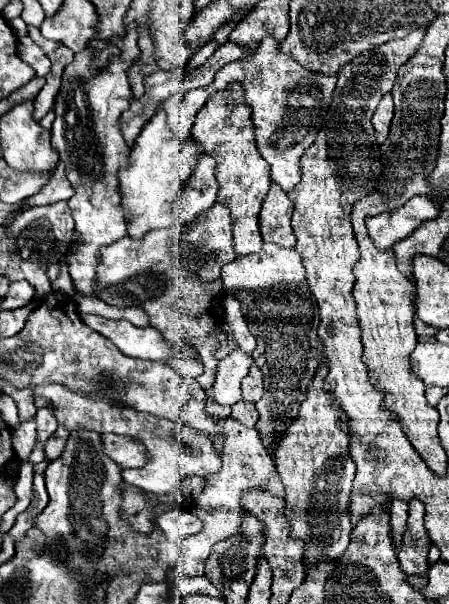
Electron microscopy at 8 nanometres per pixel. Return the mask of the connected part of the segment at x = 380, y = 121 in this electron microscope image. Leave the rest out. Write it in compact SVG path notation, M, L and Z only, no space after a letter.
M386 93L386 95L382 97L382 101L378 103L378 107L376 107L376 111L374 111L374 117L372 117L372 125L374 125L374 129L376 129L376 139L378 139L378 143L384 143L384 141L386 141L388 131L390 131L392 115L394 115L392 95Z

